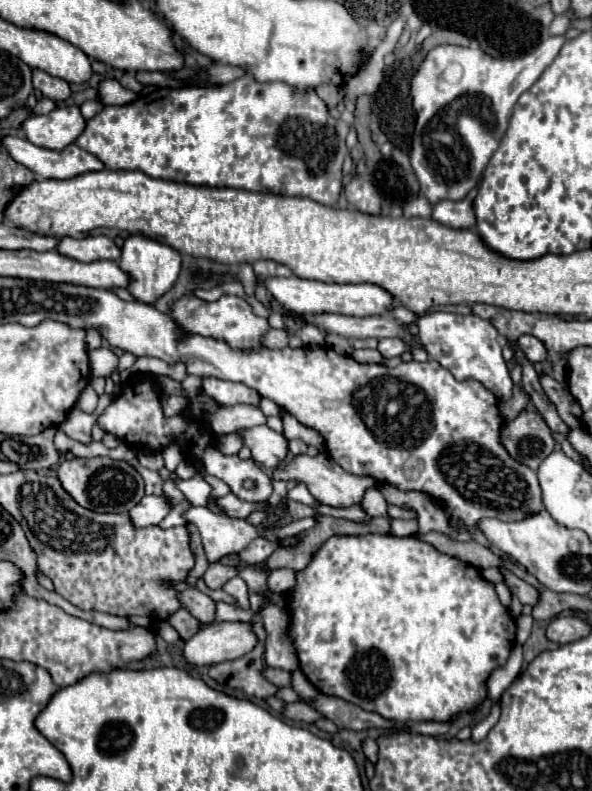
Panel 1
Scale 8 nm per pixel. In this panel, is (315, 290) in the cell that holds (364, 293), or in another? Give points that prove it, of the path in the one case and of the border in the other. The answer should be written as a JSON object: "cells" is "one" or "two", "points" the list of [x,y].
{"cells":"one","points":[[339,292]]}

